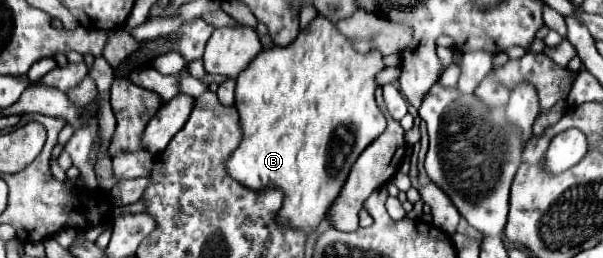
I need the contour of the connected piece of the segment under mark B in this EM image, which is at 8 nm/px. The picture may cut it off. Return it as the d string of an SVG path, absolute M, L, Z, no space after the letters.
M316 17L308 29L300 31L300 35L296 37L296 41L292 41L288 47L272 47L270 51L262 51L250 65L244 73L240 73L240 77L236 79L236 109L238 109L238 115L240 115L240 129L242 129L242 141L238 145L236 151L232 151L232 155L228 157L226 161L226 171L228 175L238 181L240 185L252 189L252 191L266 191L266 189L282 189L284 193L284 203L282 203L282 209L278 211L276 215L276 223L282 227L282 229L300 229L304 231L306 235L310 235L312 231L318 229L318 225L326 219L328 215L328 209L332 207L332 201L340 195L340 189L344 187L346 183L346 177L356 161L356 157L386 129L386 117L382 115L382 111L378 109L376 101L374 101L374 91L376 91L376 73L384 67L382 63L382 55L378 51L370 51L368 55L362 55L362 53L356 53L350 43L336 31L336 27L324 19L324 17Z

